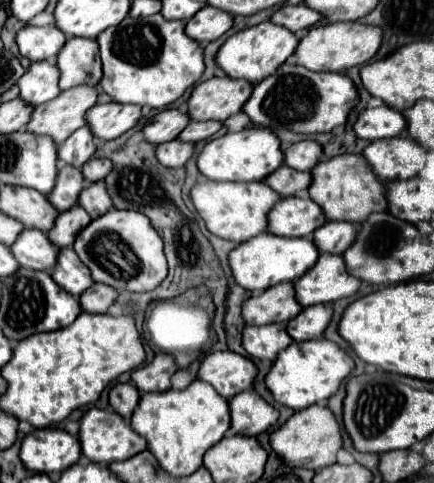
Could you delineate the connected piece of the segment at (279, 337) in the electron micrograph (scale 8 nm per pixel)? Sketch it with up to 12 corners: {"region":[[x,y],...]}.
{"region":[[287,324],[243,328],[251,358],[275,360],[293,340]]}

